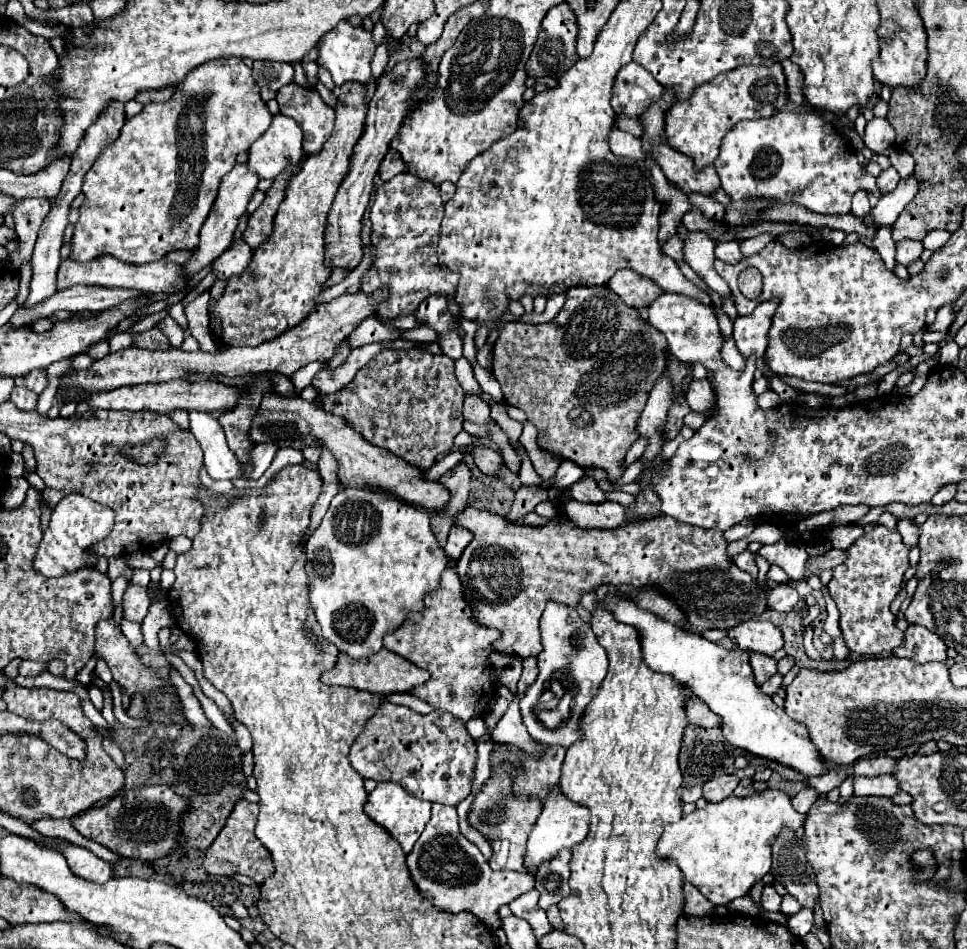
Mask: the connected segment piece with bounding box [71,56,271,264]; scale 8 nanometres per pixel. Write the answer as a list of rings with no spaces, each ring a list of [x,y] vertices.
[[[235,56],[233,58],[215,58],[215,60],[209,60],[201,66],[197,66],[197,70],[193,68],[187,74],[187,78],[175,82],[175,92],[173,92],[169,102],[163,102],[163,104],[149,102],[143,106],[143,110],[139,114],[129,116],[121,128],[119,138],[101,152],[101,158],[97,158],[97,164],[93,164],[93,168],[85,176],[85,182],[83,182],[85,204],[79,208],[81,216],[75,224],[75,232],[73,232],[73,240],[71,240],[71,244],[73,244],[71,258],[85,262],[85,260],[93,260],[101,254],[113,254],[115,258],[129,262],[129,264],[145,264],[145,262],[153,262],[153,260],[163,258],[169,250],[181,250],[181,248],[193,250],[199,242],[199,230],[201,230],[201,226],[203,226],[203,222],[205,222],[205,218],[207,218],[207,214],[209,214],[209,210],[217,198],[217,188],[219,188],[221,178],[233,170],[237,154],[249,150],[249,146],[269,128],[269,122],[271,122],[271,114],[267,110],[267,104],[259,96],[259,86],[255,84],[255,80],[251,76],[251,68],[245,66],[245,62],[241,58],[235,58]]]

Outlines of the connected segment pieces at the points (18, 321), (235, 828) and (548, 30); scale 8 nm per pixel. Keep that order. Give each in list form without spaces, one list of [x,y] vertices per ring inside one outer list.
[[[73,286],[61,292],[55,292],[53,296],[45,298],[43,302],[27,308],[21,306],[13,318],[9,320],[13,328],[27,326],[33,320],[49,318],[57,310],[73,310],[73,312],[99,312],[111,306],[121,304],[125,298],[131,298],[133,294],[139,294],[135,290],[121,290],[121,288],[103,288],[103,286]]]
[[[239,800],[233,806],[233,812],[229,814],[223,830],[217,834],[215,842],[205,852],[203,866],[205,866],[205,870],[209,874],[219,874],[219,876],[245,874],[245,876],[249,876],[253,880],[257,880],[257,876],[267,878],[267,876],[273,874],[273,862],[269,858],[269,850],[265,850],[265,846],[253,834],[255,818],[257,818],[257,804],[247,802],[247,800]]]
[[[561,2],[557,6],[553,6],[547,16],[543,18],[541,22],[541,30],[539,30],[539,38],[533,46],[533,52],[531,52],[531,58],[527,62],[527,70],[533,78],[539,78],[539,76],[547,76],[551,74],[551,78],[561,78],[569,66],[573,66],[579,56],[575,52],[575,46],[577,46],[577,18],[575,14],[569,10],[569,4],[567,2]]]

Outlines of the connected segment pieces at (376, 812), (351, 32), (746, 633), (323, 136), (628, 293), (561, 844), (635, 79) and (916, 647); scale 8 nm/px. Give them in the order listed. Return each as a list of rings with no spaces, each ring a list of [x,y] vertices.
[[[381,782],[375,786],[375,790],[371,794],[367,794],[367,802],[365,802],[365,812],[367,816],[371,816],[377,824],[385,826],[385,830],[401,844],[403,852],[409,854],[413,844],[417,842],[417,838],[421,836],[425,824],[429,822],[431,816],[431,804],[425,800],[415,798],[413,794],[407,794],[399,784],[395,782]]]
[[[339,22],[333,30],[329,30],[329,34],[325,34],[325,38],[321,38],[319,46],[321,46],[321,50],[319,50],[317,62],[331,72],[335,86],[343,86],[345,82],[369,84],[371,58],[373,58],[373,52],[377,46],[375,46],[371,34],[363,30],[363,26],[351,26],[349,22]]]
[[[747,620],[739,626],[731,628],[729,638],[735,638],[741,650],[761,652],[773,656],[777,650],[783,648],[783,632],[773,622],[767,620]]]
[[[291,82],[277,90],[277,102],[281,114],[291,116],[303,130],[303,152],[313,154],[313,144],[324,144],[335,123],[335,111],[329,108],[315,90],[305,90]]]
[[[617,270],[613,278],[607,282],[609,290],[615,292],[625,304],[633,308],[645,308],[649,306],[657,296],[663,294],[663,290],[647,276],[641,276],[633,270]]]
[[[553,790],[553,794],[549,794],[537,822],[533,824],[527,844],[525,844],[525,868],[539,868],[541,864],[549,862],[551,858],[557,856],[559,850],[563,848],[573,848],[575,844],[583,842],[589,834],[589,808],[587,806],[579,806],[575,802],[569,802],[559,790]]]
[[[631,62],[623,66],[615,78],[611,104],[617,114],[637,118],[641,112],[647,110],[651,102],[655,102],[661,96],[661,92],[663,90],[661,86],[657,88],[655,78],[643,66]]]
[[[909,624],[909,628],[905,630],[903,646],[899,646],[893,654],[901,658],[909,658],[919,664],[927,664],[933,660],[945,662],[947,660],[945,652],[947,652],[947,646],[935,632],[921,628],[917,624]]]

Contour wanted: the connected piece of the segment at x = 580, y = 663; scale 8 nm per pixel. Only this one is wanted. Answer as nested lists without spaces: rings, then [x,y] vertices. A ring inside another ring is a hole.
[[[551,600],[547,604],[539,628],[541,628],[541,644],[543,644],[543,650],[537,654],[539,676],[533,682],[533,686],[529,686],[525,698],[519,700],[523,724],[527,726],[533,740],[545,744],[559,744],[567,748],[579,738],[577,722],[585,706],[589,704],[589,698],[593,698],[593,690],[597,690],[597,686],[603,682],[607,674],[607,654],[605,648],[597,642],[597,636],[591,630],[591,626],[579,618],[577,610],[561,602]],[[563,698],[569,698],[567,716],[561,718],[557,726],[549,728],[545,722],[541,722],[537,714],[557,710]]]

